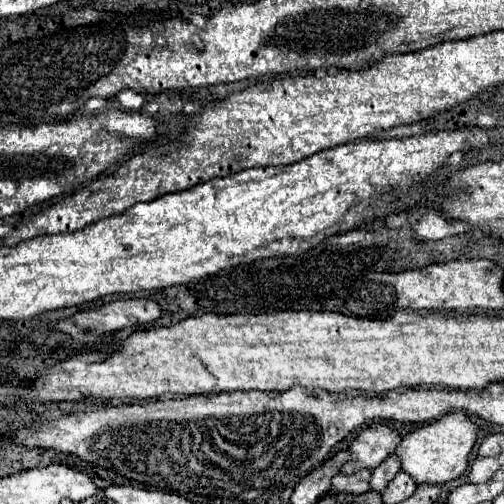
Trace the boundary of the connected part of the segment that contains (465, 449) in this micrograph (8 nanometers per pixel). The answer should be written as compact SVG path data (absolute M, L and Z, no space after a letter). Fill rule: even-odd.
M461 410L449 412L443 418L409 432L397 446L395 454L401 458L401 470L417 484L445 484L467 470L469 454L477 442L477 424Z

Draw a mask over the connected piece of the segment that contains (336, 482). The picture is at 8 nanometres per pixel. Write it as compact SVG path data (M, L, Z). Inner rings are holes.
M359 470L357 474L343 474L339 472L333 478L333 492L349 492L349 494L363 494L367 490L371 490L369 486L369 478L371 478L373 470Z

